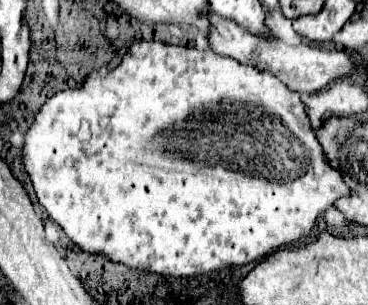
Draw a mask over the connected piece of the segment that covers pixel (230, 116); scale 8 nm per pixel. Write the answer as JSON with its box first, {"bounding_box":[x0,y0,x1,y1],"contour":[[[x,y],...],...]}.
{"bounding_box":[20,42,350,276],"contour":[[[136,42],[130,46],[120,66],[110,70],[106,76],[92,72],[82,88],[54,94],[28,128],[20,160],[32,180],[38,202],[80,250],[86,254],[98,254],[114,264],[124,264],[128,268],[154,272],[160,276],[194,276],[224,266],[240,266],[262,259],[262,256],[308,236],[316,224],[316,218],[326,208],[332,208],[338,198],[350,194],[350,188],[342,182],[342,174],[326,164],[322,146],[314,136],[300,96],[282,84],[274,74],[260,72],[252,66],[242,66],[232,58],[216,56],[212,50],[200,52],[198,48],[170,46],[164,42]]]}

